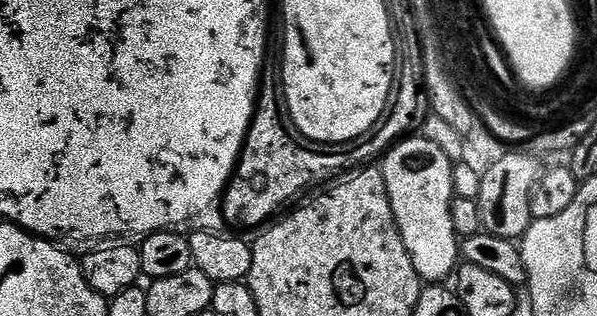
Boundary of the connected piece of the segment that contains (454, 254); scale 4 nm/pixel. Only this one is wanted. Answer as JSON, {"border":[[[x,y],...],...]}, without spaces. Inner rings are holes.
{"border":[[[411,136],[393,146],[383,158],[381,169],[384,181],[387,182],[388,200],[391,202],[392,213],[395,214],[397,229],[400,237],[412,256],[412,264],[421,280],[427,284],[442,283],[456,271],[460,257],[460,243],[450,214],[453,195],[454,163],[447,158],[443,150],[435,142],[429,142],[422,136]]]}

